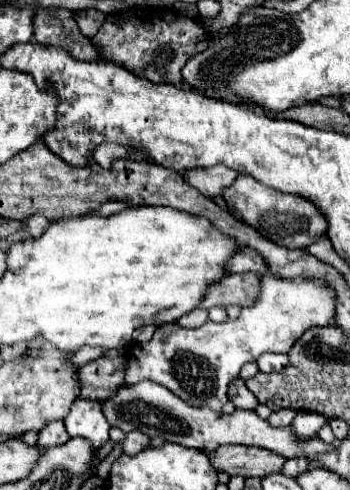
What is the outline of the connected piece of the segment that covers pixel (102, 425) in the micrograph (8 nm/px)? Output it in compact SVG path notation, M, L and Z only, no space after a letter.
M81 397L75 399L69 415L65 417L65 427L71 437L89 439L95 449L109 441L111 425L101 413L101 401L85 401Z

